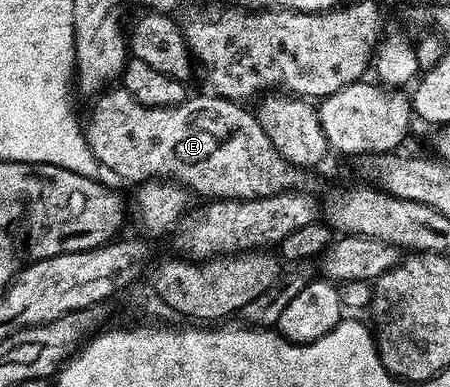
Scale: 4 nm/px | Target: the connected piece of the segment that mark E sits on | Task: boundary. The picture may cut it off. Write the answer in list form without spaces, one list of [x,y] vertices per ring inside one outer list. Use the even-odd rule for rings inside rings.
[[[106,89],[101,92],[102,96],[94,103],[94,108],[90,111],[90,120],[84,123],[84,132],[87,145],[91,152],[98,160],[103,168],[106,167],[114,175],[119,175],[122,179],[127,179],[133,185],[141,185],[148,179],[165,179],[173,181],[191,192],[194,191],[198,195],[206,195],[207,200],[211,199],[259,199],[260,197],[268,197],[275,195],[281,191],[291,190],[295,186],[294,183],[298,179],[299,172],[295,170],[292,164],[274,148],[268,134],[261,128],[259,116],[252,110],[245,111],[241,102],[232,99],[223,99],[213,93],[205,93],[206,95],[198,95],[187,98],[185,103],[176,105],[175,107],[145,107],[140,101],[136,101],[125,89],[117,89],[118,91],[110,91],[114,89]]]

